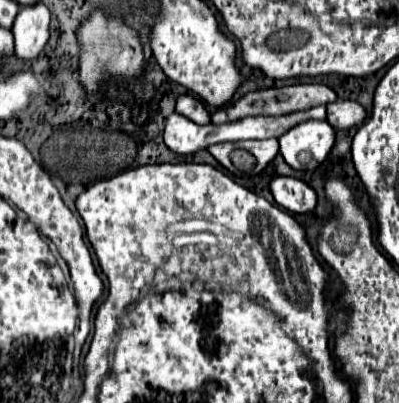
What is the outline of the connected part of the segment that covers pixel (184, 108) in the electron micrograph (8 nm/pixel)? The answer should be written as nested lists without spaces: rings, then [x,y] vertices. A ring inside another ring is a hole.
[[[181,94],[181,96],[177,98],[175,110],[177,110],[179,114],[187,116],[189,120],[197,122],[197,124],[209,124],[209,122],[211,122],[211,120],[209,120],[209,110],[207,110],[207,106],[205,106],[199,98],[195,98],[195,96],[191,96],[191,94]]]

